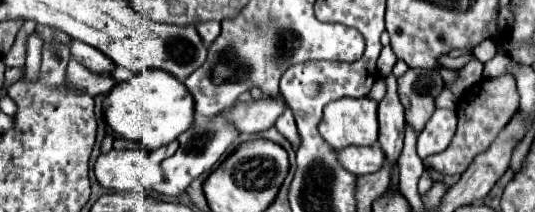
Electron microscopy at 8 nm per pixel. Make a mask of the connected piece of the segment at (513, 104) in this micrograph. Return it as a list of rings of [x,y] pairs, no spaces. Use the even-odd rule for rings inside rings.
[[[511,75],[485,79],[483,83],[479,81],[477,85],[473,85],[469,91],[465,91],[459,97],[459,103],[457,103],[459,125],[447,151],[427,157],[425,165],[433,167],[435,171],[443,175],[461,175],[469,167],[473,157],[477,153],[483,153],[495,141],[499,131],[509,123],[509,119],[517,113],[517,109],[519,109],[519,93],[515,87],[515,79]]]

